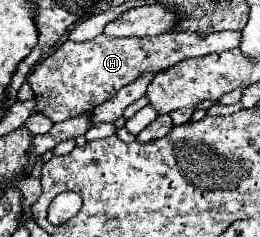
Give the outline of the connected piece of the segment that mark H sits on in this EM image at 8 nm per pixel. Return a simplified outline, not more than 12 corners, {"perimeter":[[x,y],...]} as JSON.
{"perimeter":[[207,37],[65,41],[27,83],[53,123],[111,99],[143,73],[235,49]]}

